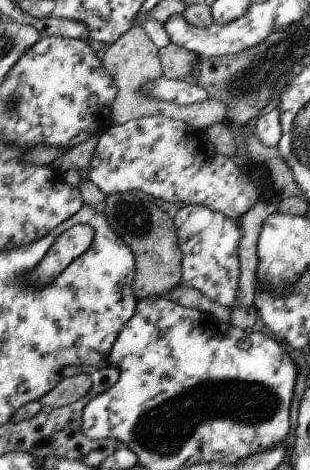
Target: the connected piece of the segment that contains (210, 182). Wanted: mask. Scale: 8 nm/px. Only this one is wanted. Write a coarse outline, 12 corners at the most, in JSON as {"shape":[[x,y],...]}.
{"shape":[[161,115],[112,125],[89,179],[240,222],[256,182],[206,129]]}

